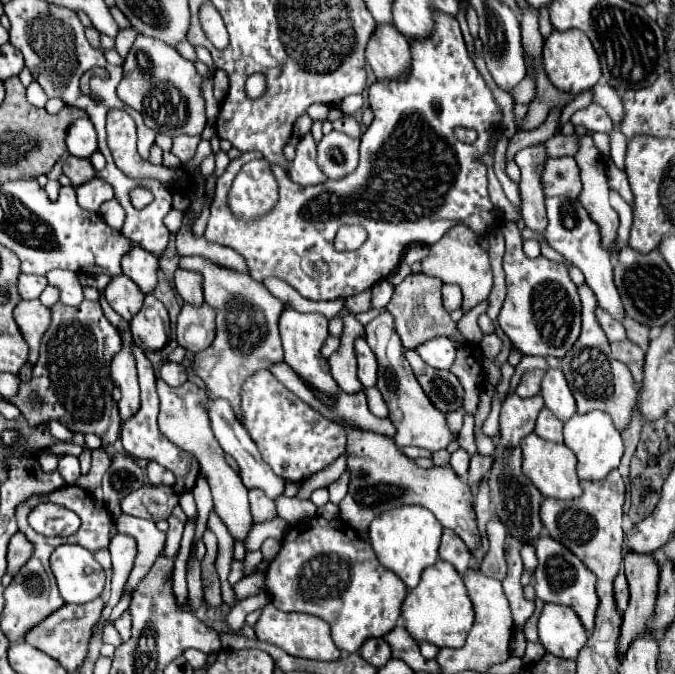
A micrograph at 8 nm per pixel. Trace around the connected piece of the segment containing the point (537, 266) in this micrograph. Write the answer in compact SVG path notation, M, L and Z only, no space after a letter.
M504 223L502 233L506 239L506 301L500 309L498 323L512 345L524 355L552 355L562 359L580 335L580 299L576 285L570 281L564 263L554 263L542 255L536 259L526 257L516 223Z

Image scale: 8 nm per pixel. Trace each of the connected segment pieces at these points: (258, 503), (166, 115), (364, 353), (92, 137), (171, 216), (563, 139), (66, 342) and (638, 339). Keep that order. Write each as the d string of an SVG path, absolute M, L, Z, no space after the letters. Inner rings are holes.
M252 489L250 491L250 509L252 509L252 517L254 523L264 523L276 517L276 505L272 499L268 499L262 491Z
M138 35L124 63L124 77L118 85L118 97L128 107L136 109L144 117L144 123L160 135L202 135L206 127L206 103L200 87L202 79L196 73L194 63L162 41Z
M366 341L356 343L356 361L358 361L358 379L362 381L364 387L374 387L376 385L376 373L378 373L378 363Z
M80 119L70 125L68 135L66 135L66 145L68 145L70 155L76 155L80 159L90 159L90 155L98 151L96 131L90 119Z
M172 209L172 211L170 211L170 213L168 213L164 219L166 219L166 223L164 223L164 225L168 227L168 231L170 231L170 233L176 233L176 231L180 229L182 221L184 221L184 213L182 213L182 211Z
M556 133L552 139L548 139L546 143L546 151L548 151L548 157L564 157L564 155L576 155L578 153L578 135L562 135L562 133Z
M86 299L78 307L56 303L52 307L52 325L42 339L40 359L34 365L32 379L30 383L20 383L18 397L10 401L20 407L30 425L58 419L66 427L70 425L70 429L76 427L76 431L80 427L88 427L88 433L102 437L104 445L112 445L118 439L120 417L116 401L112 399L114 385L110 379L110 363L120 349L122 345L118 329L108 323L100 309L100 303L92 303ZM34 393L38 395L38 407L28 405L28 397Z
M626 317L622 325L624 325L626 333L628 333L628 339L630 339L632 343L640 345L640 347L646 351L646 349L648 349L648 341L650 341L650 339L648 339L648 327L632 321L630 317Z

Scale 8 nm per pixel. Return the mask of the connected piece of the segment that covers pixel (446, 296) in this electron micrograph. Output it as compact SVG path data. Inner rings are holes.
M444 285L442 287L442 305L448 313L456 311L462 305L462 293L456 285Z

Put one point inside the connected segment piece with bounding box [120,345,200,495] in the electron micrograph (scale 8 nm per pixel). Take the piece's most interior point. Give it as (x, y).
(140, 435)

